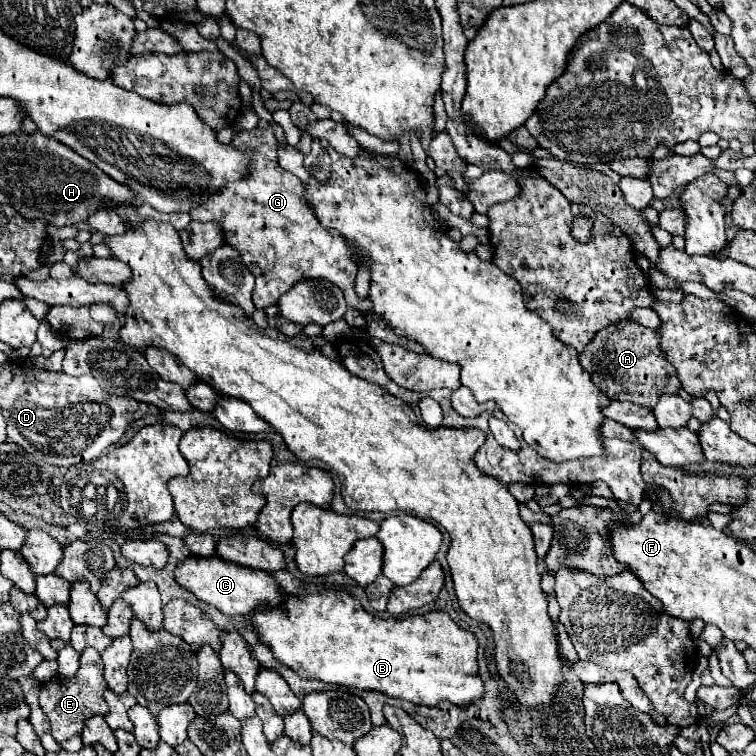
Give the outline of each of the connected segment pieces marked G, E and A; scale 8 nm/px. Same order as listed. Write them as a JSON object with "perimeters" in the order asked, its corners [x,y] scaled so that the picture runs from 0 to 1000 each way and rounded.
{"perimeters":[[[[336,169],[331,175],[310,177],[310,193],[320,201],[331,198],[331,230],[317,241],[304,241],[296,251],[278,259],[262,275],[251,278],[254,291],[275,294],[286,291],[294,302],[296,317],[310,325],[320,347],[331,354],[339,368],[333,397],[339,407],[365,402],[365,397],[381,386],[399,368],[434,368],[455,386],[460,405],[458,423],[466,434],[481,434],[489,444],[540,458],[542,463],[561,466],[558,458],[540,447],[519,442],[519,437],[492,413],[489,397],[476,397],[468,386],[468,368],[474,349],[466,347],[463,328],[444,304],[426,302],[413,278],[402,267],[402,249],[397,238],[368,220],[368,185],[360,169]]],[[[114,857],[106,868],[106,884],[95,897],[85,897],[85,894],[74,894],[63,902],[56,905],[53,913],[53,934],[58,939],[58,944],[66,952],[69,960],[69,974],[71,979],[79,984],[82,992],[90,995],[103,995],[108,989],[108,960],[111,952],[124,947],[124,944],[140,944],[143,942],[143,931],[138,929],[135,918],[140,913],[140,902],[135,894],[135,876],[132,876],[132,865],[124,857]]],[[[820,423],[788,439],[767,466],[767,481],[783,497],[783,505],[810,529],[833,529],[862,540],[876,521],[894,521],[899,516],[894,489],[873,463],[873,444],[868,437],[852,434],[836,423]]]]}

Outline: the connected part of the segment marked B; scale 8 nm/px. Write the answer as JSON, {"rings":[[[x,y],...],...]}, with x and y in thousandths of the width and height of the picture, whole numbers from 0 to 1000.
{"rings":[[[434,780],[415,788],[381,788],[376,804],[349,804],[333,812],[344,847],[362,862],[362,870],[384,881],[397,897],[426,899],[447,907],[497,913],[519,923],[542,926],[556,934],[577,934],[593,926],[603,934],[624,931],[640,918],[640,902],[632,894],[630,860],[632,847],[624,836],[611,833],[590,810],[545,812],[534,817],[505,820],[479,804],[479,799],[450,780]]]}

